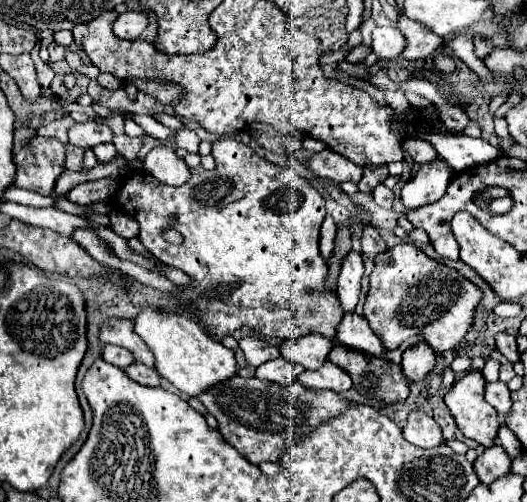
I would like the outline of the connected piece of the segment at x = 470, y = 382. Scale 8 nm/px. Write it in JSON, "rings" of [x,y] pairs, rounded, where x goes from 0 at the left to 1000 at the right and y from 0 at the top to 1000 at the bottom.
{"rings":[[[892,741],[861,761],[843,797],[869,845],[869,857],[884,873],[896,873],[926,892],[937,888],[949,833],[945,821],[918,797],[918,769],[918,749],[911,741]]]}

